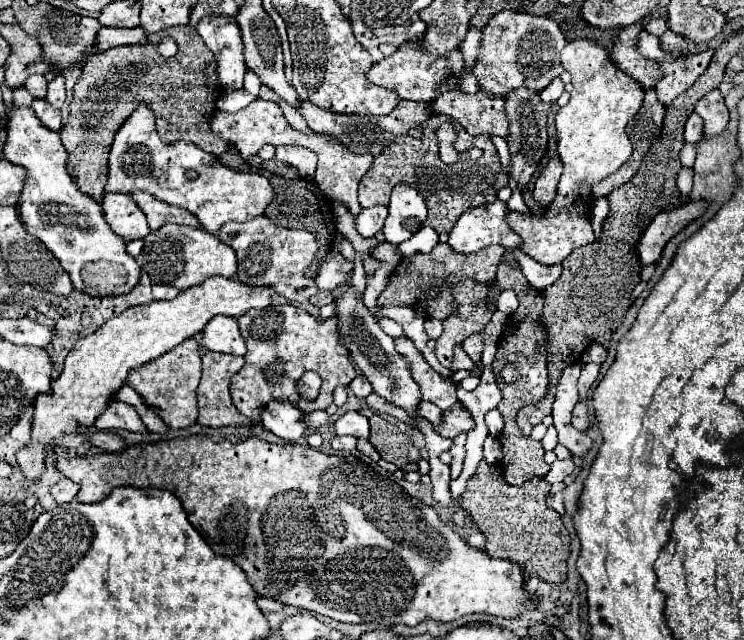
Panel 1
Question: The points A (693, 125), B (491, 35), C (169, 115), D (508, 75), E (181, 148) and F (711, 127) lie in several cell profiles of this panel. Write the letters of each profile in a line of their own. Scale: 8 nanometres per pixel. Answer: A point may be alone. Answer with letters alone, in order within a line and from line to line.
A
B D
C
E
F

